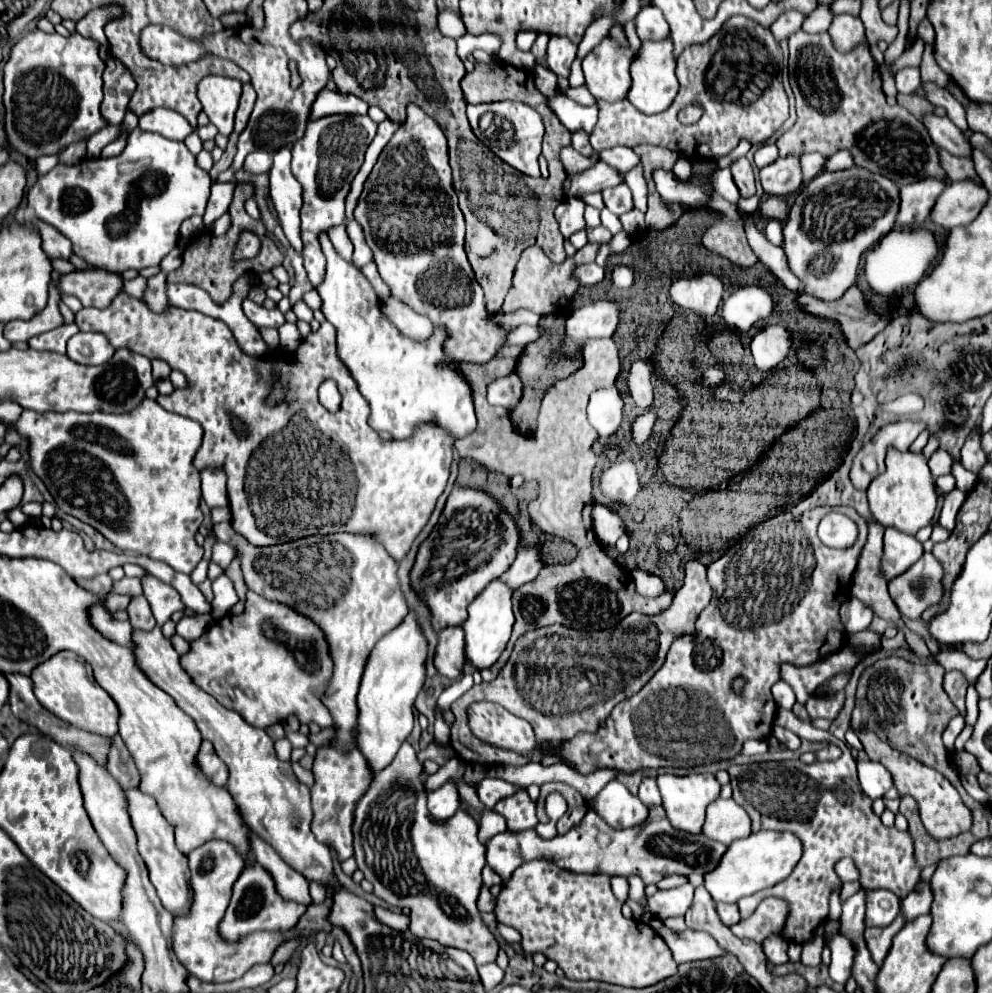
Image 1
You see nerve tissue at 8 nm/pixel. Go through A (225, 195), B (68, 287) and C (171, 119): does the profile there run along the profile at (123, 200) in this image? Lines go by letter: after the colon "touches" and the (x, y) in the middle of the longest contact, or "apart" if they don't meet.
A: touches (208, 198)
B: touches (109, 269)
C: touches (159, 134)

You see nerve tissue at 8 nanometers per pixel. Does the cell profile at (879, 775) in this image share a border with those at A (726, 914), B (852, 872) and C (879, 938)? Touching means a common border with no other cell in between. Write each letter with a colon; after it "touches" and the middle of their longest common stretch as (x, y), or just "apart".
A: apart
B: apart
C: apart

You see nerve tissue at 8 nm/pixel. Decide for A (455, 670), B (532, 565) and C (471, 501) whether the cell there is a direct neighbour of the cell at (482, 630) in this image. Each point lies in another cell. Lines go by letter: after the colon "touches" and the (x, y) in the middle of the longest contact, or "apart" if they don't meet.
A: touches (464, 643)
B: touches (505, 585)
C: touches (475, 597)

